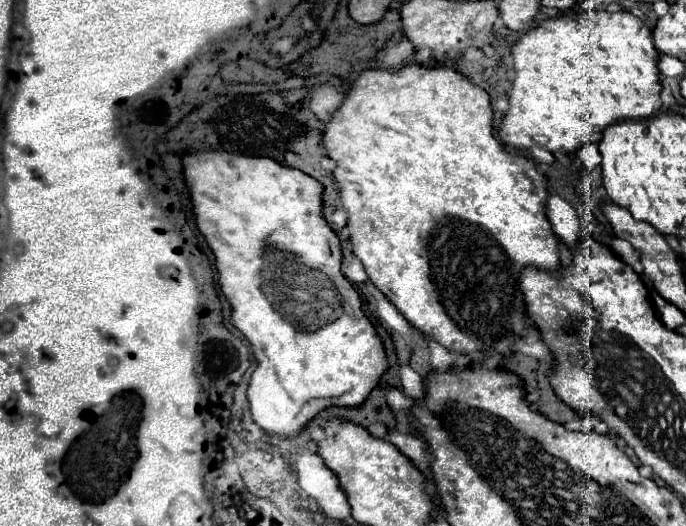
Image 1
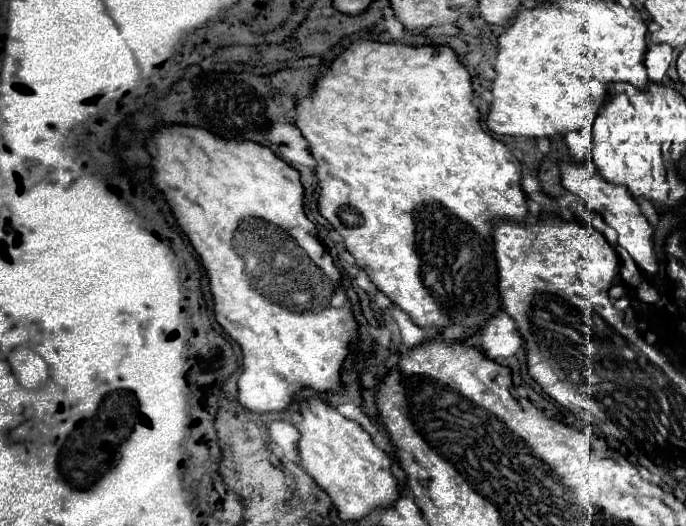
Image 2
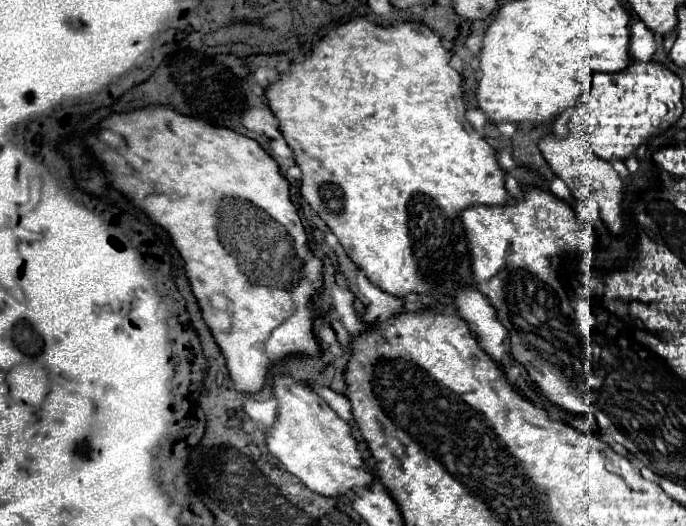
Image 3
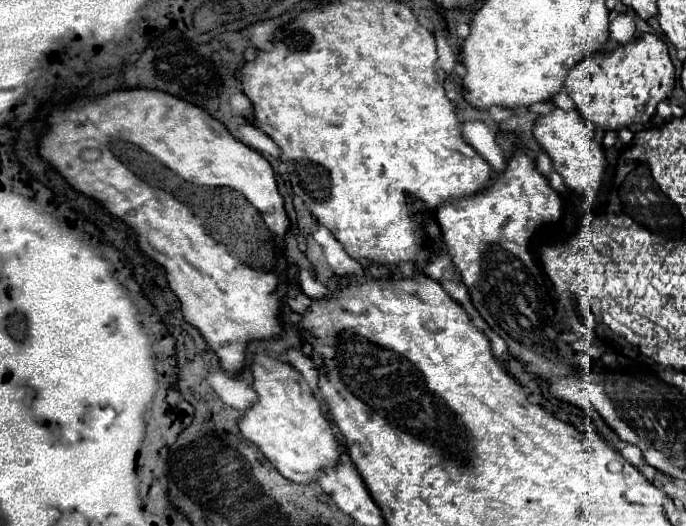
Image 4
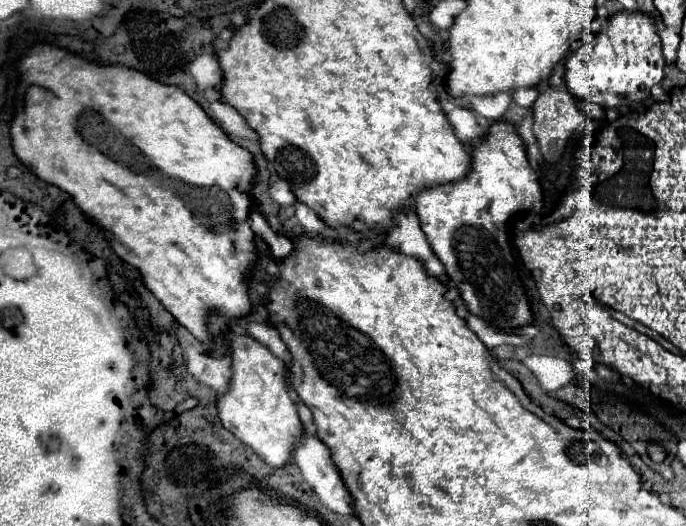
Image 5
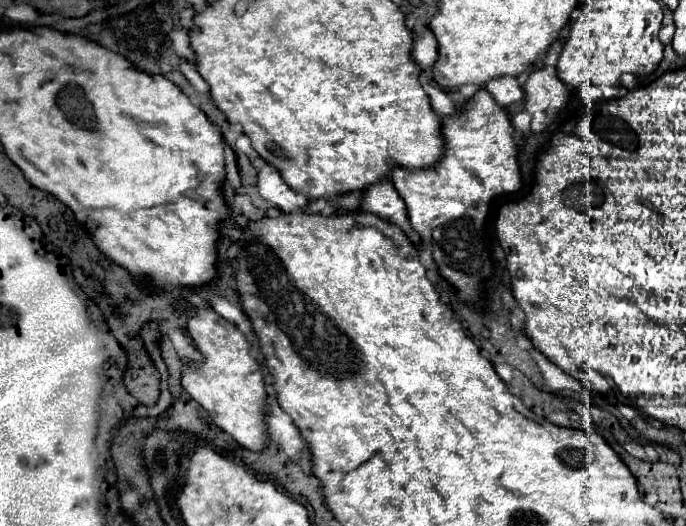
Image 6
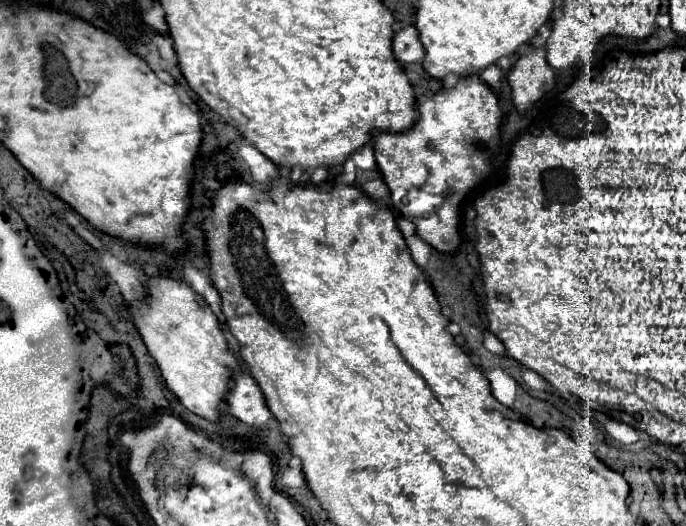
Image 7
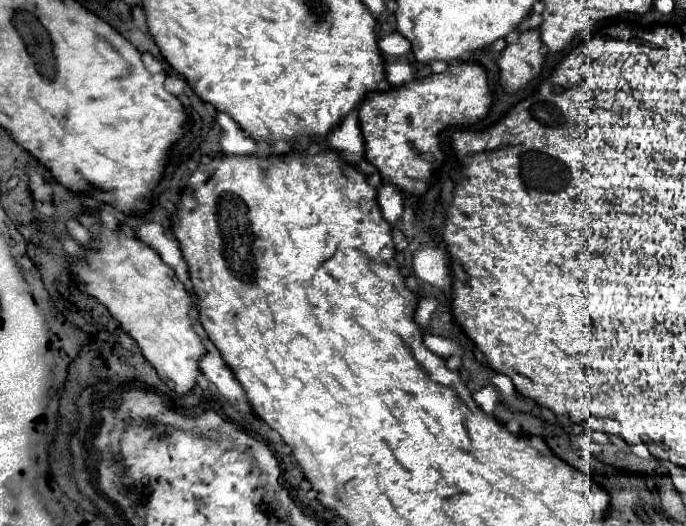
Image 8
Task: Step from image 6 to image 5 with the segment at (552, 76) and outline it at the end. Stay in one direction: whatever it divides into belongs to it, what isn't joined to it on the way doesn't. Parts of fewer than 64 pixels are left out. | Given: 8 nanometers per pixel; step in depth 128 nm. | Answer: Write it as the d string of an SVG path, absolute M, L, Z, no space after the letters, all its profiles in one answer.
M548 86L538 94L538 98L532 106L532 114L534 114L534 126L532 126L534 136L540 144L544 158L550 160L550 162L556 162L560 158L560 154L566 150L568 140L576 132L584 132L586 126L588 126L588 122L586 122L588 118L582 110L576 108L574 96L566 88L558 88L558 86Z

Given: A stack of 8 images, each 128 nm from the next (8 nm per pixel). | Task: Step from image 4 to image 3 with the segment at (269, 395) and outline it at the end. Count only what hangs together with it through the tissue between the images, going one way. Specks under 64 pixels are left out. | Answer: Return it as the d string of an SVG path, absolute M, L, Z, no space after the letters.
M286 374L272 378L272 394L278 402L278 412L274 424L264 432L266 446L292 476L308 490L324 496L346 494L352 486L370 486L372 474L362 468L364 460L356 450L356 440L350 436L348 422L340 420L310 388L294 382Z

